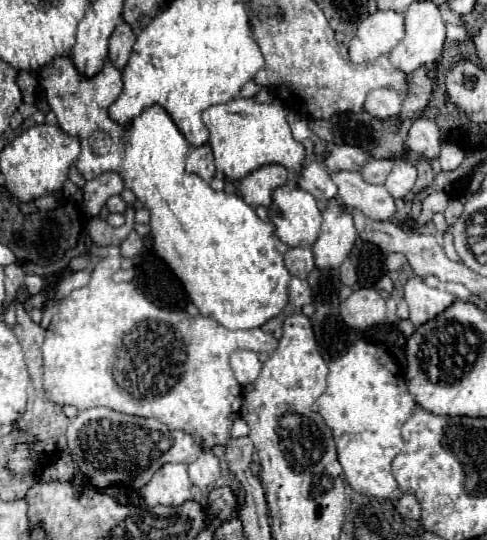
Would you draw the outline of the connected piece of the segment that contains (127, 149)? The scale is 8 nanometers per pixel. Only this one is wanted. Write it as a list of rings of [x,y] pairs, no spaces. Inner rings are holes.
[[[57,56],[57,60],[41,68],[39,82],[45,88],[47,102],[55,112],[61,130],[71,136],[79,136],[81,140],[77,170],[85,176],[85,180],[93,180],[93,176],[99,176],[101,172],[117,172],[125,180],[125,188],[129,188],[143,204],[143,208],[149,210],[153,248],[157,256],[161,256],[171,266],[173,274],[183,282],[188,296],[187,306],[180,310],[185,310],[189,316],[213,318],[229,330],[249,330],[263,326],[285,308],[287,286],[291,280],[291,274],[283,264],[287,244],[283,244],[273,234],[273,224],[263,222],[255,214],[255,210],[243,202],[243,198],[227,192],[215,192],[197,174],[185,172],[189,142],[175,126],[169,112],[165,112],[165,108],[153,104],[147,108],[147,112],[141,112],[131,124],[117,124],[109,116],[109,106],[121,94],[123,80],[121,70],[117,70],[109,60],[97,76],[87,78],[77,72],[69,56]]]

